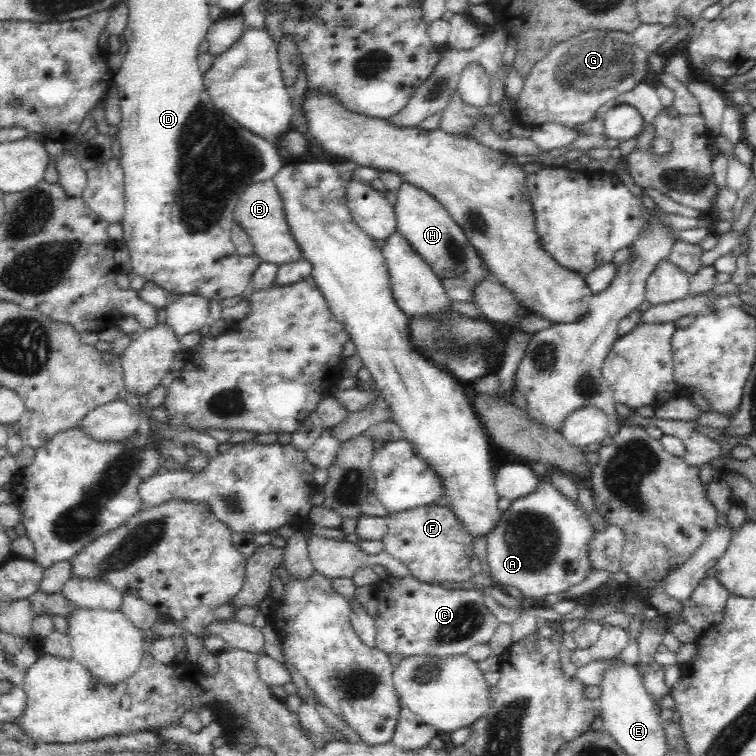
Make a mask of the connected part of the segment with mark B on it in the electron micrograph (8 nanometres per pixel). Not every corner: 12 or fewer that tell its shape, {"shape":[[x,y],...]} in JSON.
{"shape":[[271,180],[240,196],[233,222],[261,262],[301,259]]}

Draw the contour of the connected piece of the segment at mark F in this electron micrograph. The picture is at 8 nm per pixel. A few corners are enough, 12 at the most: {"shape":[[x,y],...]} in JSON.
{"shape":[[442,505],[388,514],[418,582],[470,582],[475,537]]}

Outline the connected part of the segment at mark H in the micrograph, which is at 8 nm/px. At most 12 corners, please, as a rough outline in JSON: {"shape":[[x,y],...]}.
{"shape":[[402,182],[396,230],[451,303],[490,273],[440,202]]}

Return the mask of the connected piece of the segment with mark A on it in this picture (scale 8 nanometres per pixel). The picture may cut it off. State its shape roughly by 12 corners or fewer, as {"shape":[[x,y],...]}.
{"shape":[[548,476],[488,532],[489,576],[525,602],[594,569],[590,514]]}

